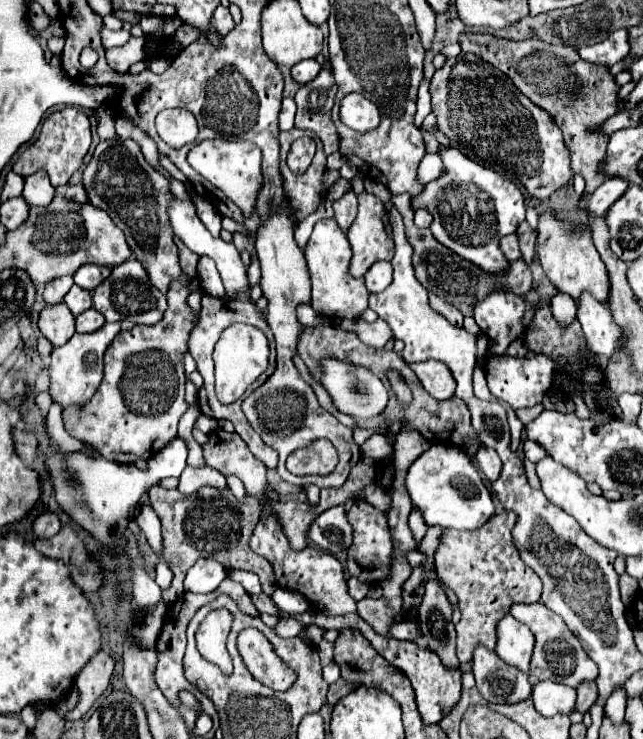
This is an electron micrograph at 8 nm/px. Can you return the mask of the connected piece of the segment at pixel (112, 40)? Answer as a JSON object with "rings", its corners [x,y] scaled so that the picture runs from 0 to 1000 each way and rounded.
{"rings":[[[162,34],[156,37],[156,50],[159,50],[159,61],[165,66],[171,64],[184,64],[184,61],[193,61],[199,53],[202,53],[202,45],[199,42],[171,42],[165,39]]]}

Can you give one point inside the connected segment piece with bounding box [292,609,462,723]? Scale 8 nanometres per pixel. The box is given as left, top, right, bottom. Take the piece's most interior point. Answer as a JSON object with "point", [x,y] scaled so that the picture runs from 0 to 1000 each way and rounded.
{"point":[680,931]}

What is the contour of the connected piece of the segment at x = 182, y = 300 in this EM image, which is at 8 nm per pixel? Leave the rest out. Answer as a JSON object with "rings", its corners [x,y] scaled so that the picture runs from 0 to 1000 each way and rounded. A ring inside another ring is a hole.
{"rings":[[[271,321],[271,329],[277,334],[283,367],[299,375],[299,386],[286,388],[271,380],[261,396],[261,418],[246,437],[193,445],[162,478],[162,513],[146,537],[124,553],[112,548],[96,556],[106,589],[146,602],[159,618],[184,627],[233,621],[258,605],[274,591],[277,567],[292,548],[286,540],[289,507],[283,480],[292,472],[295,445],[308,432],[289,413],[289,399],[311,391],[305,369],[308,345],[295,342],[280,321]]]}

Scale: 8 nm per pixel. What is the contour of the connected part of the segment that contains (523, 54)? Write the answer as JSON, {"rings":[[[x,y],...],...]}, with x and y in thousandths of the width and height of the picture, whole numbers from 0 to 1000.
{"rings":[[[722,42],[715,45],[712,58],[722,72],[747,74],[771,93],[787,99],[799,110],[799,115],[818,131],[824,131],[824,137],[858,153],[865,169],[877,183],[877,196],[886,204],[890,231],[902,234],[911,245],[911,261],[924,258],[936,245],[942,245],[942,240],[930,234],[930,223],[936,221],[936,212],[942,212],[946,183],[914,183],[914,175],[924,175],[958,153],[961,115],[955,112],[955,104],[942,91],[902,80],[893,64],[852,61],[840,53],[793,55],[768,50],[762,45]]]}

